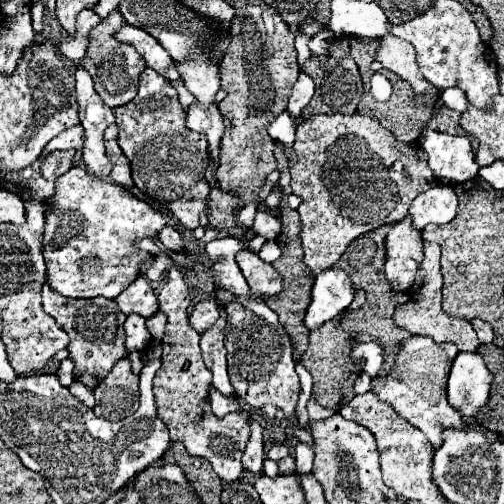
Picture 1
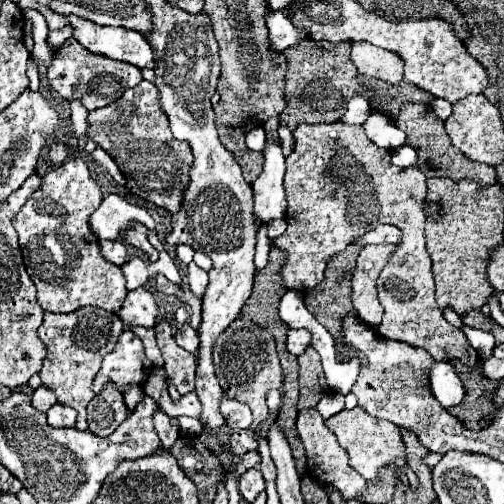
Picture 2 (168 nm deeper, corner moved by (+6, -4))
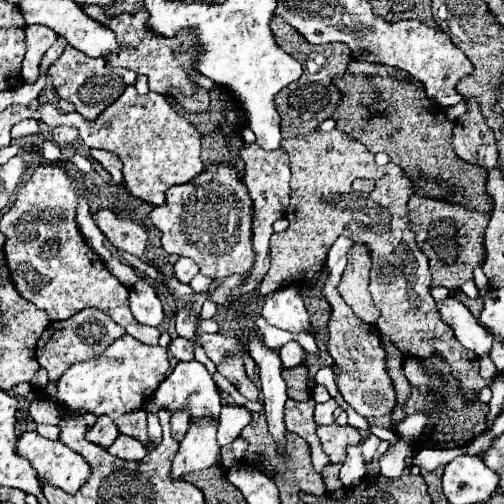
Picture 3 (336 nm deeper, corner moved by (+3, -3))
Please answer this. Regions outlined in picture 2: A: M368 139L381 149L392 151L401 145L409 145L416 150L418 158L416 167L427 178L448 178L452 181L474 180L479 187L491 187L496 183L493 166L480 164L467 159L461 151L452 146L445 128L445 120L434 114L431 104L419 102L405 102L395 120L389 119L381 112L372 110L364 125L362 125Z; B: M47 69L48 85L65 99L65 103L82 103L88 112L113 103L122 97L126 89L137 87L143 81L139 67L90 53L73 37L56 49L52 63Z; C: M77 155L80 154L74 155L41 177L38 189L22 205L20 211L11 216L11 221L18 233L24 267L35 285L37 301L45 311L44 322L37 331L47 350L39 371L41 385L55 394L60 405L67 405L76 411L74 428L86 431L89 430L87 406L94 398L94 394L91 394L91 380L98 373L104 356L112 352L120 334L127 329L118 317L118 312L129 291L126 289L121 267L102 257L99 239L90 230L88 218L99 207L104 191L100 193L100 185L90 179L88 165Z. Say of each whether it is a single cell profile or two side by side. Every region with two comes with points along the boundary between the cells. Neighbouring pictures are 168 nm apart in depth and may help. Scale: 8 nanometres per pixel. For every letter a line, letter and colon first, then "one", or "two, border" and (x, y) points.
A: two, border (393, 120), (393, 123), (405, 135), (405, 144)
B: one
C: two, border (45, 312), (70, 312), (82, 306), (92, 305), (117, 314)

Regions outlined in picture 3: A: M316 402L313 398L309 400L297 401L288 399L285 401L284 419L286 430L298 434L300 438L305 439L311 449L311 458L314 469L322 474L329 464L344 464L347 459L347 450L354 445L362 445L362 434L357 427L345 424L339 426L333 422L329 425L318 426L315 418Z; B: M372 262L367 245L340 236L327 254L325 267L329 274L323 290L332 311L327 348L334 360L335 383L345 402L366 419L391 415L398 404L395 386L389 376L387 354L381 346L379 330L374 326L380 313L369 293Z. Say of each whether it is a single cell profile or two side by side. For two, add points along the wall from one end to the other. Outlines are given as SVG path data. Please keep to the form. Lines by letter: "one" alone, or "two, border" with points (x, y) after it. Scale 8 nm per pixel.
A: two, border (318, 426), (315, 433), (320, 440), (321, 448), (332, 463)
B: two, border (355, 242), (346, 254), (346, 264), (342, 271), (337, 291), (357, 316), (373, 325)

